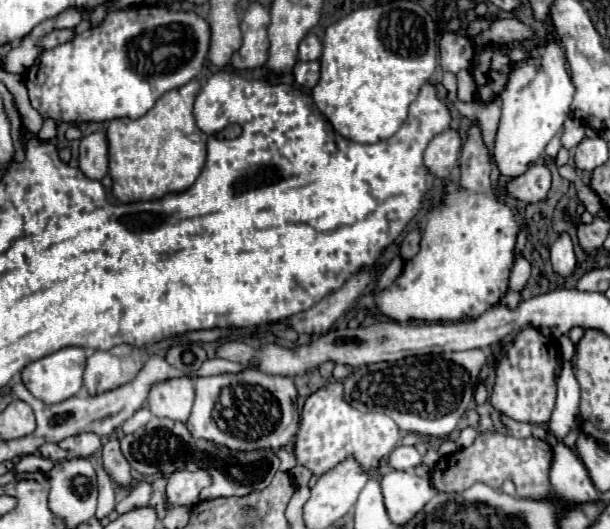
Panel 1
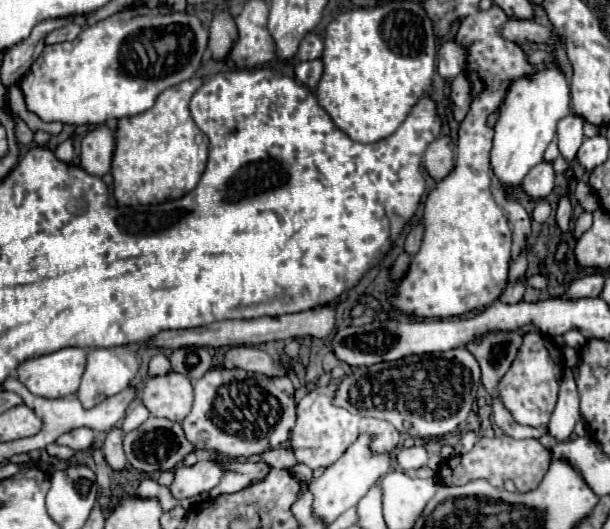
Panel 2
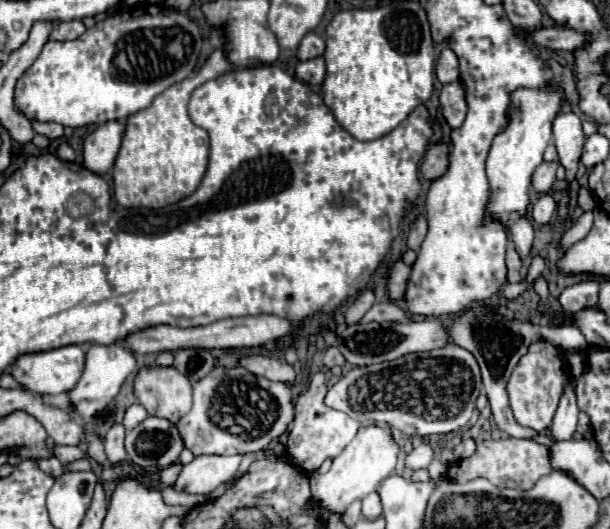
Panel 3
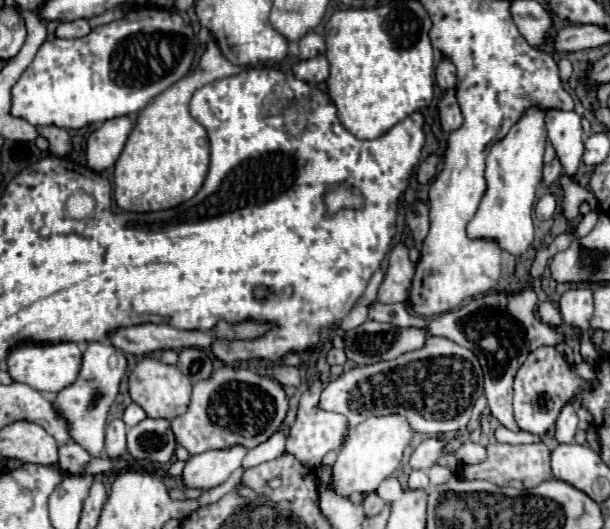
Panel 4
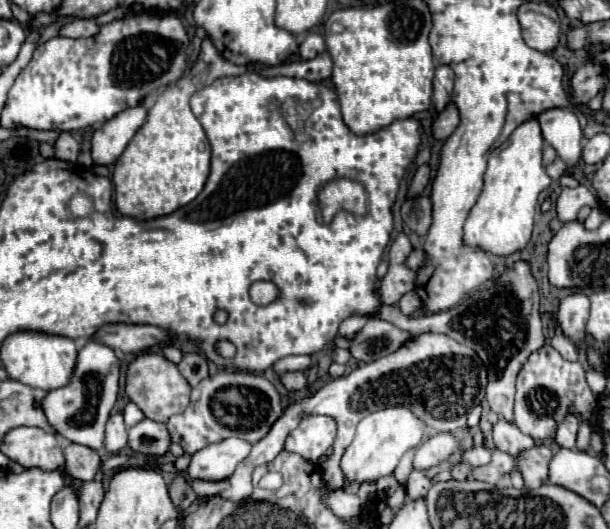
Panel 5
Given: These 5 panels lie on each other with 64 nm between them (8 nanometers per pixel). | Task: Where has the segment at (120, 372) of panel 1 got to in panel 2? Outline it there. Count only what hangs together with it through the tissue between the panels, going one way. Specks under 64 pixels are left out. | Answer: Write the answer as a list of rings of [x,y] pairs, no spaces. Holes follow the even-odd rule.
[[[114,346],[114,348],[92,348],[88,352],[86,370],[80,382],[80,388],[76,392],[76,398],[84,408],[92,408],[92,404],[100,404],[100,400],[106,400],[108,396],[114,396],[116,392],[122,392],[128,382],[136,376],[140,368],[140,358],[136,354],[136,346]]]

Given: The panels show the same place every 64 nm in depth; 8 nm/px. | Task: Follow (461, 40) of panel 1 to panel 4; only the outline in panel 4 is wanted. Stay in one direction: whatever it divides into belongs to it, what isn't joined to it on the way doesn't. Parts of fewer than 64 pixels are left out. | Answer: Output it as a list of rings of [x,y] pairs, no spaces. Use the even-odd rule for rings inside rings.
[[[442,60],[440,64],[438,64],[438,68],[436,68],[436,84],[438,84],[438,88],[440,88],[440,94],[442,92],[446,92],[448,88],[454,88],[454,84],[456,84],[456,68],[454,68],[454,64],[450,62],[450,60]]]

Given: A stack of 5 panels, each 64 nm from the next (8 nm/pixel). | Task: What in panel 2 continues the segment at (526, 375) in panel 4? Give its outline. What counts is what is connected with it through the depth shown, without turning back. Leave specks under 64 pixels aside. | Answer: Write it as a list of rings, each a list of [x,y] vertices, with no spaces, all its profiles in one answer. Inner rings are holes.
[[[526,332],[518,358],[514,360],[512,368],[500,382],[500,396],[518,424],[532,428],[542,428],[548,424],[558,400],[562,370],[564,370],[562,348],[552,338],[540,332]]]

